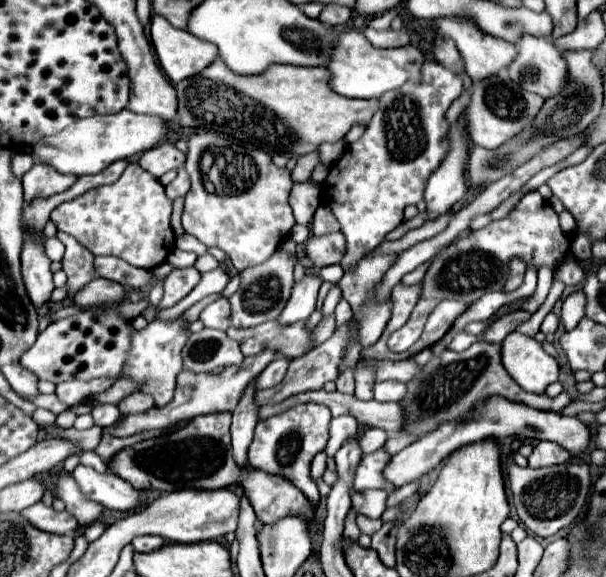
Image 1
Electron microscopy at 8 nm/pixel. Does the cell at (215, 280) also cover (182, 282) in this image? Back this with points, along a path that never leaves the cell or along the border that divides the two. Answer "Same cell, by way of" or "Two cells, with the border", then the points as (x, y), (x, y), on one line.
Two cells, with the border (160, 309), (172, 308), (177, 302), (185, 298), (199, 284), (202, 275)

